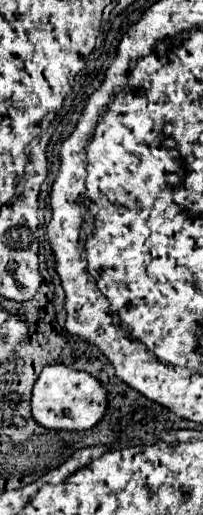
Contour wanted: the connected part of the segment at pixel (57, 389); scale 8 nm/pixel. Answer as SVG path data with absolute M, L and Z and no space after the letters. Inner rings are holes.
M50 364L40 372L30 402L32 418L48 430L88 430L104 416L106 406L108 398L104 386L90 374L72 370L64 364Z

